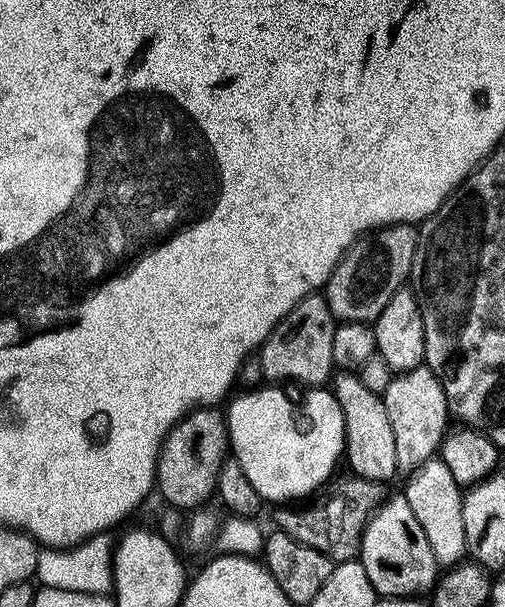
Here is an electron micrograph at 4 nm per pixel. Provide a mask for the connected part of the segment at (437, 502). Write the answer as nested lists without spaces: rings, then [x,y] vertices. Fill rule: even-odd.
[[[442,458],[423,460],[410,476],[404,495],[408,506],[412,506],[412,514],[416,514],[416,522],[424,526],[424,534],[428,534],[428,546],[432,546],[432,554],[439,565],[454,566],[463,559],[468,547],[465,538],[464,518],[462,517],[463,489],[458,489],[458,480]]]

